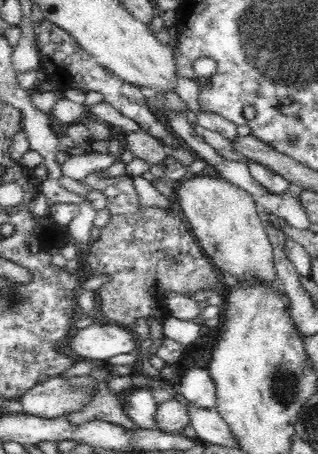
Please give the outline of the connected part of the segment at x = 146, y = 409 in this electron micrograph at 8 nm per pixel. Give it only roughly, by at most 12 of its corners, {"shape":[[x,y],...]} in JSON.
{"shape":[[151,388],[123,392],[123,411],[138,427],[157,429]]}

